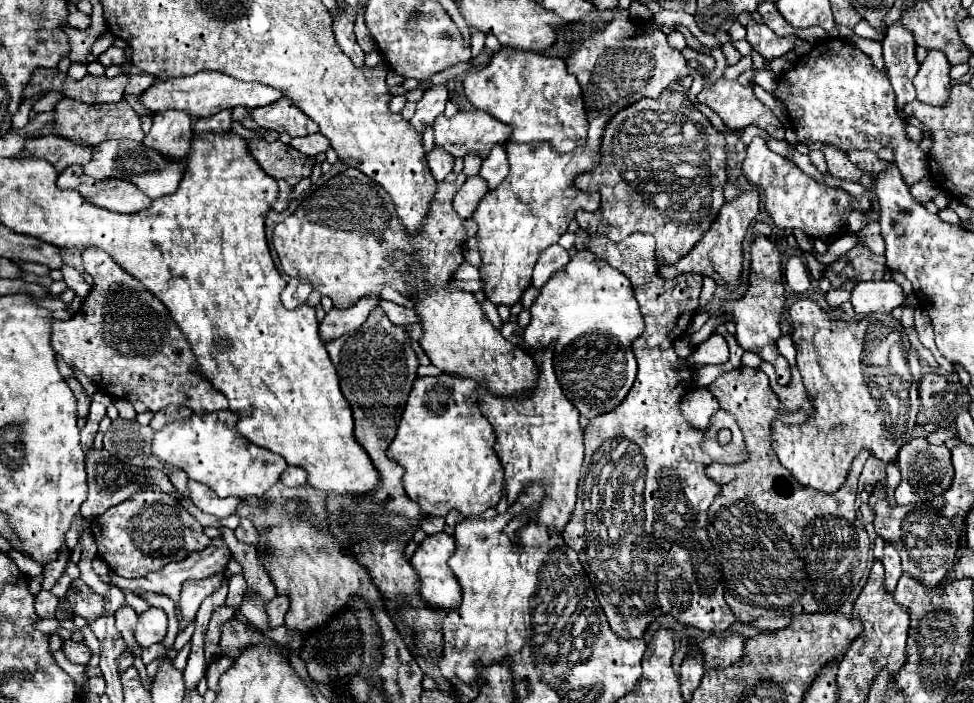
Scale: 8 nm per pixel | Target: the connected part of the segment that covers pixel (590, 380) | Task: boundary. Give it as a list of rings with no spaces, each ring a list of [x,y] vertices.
[[[579,250],[565,268],[557,270],[547,284],[543,284],[531,306],[531,322],[525,328],[521,346],[527,348],[531,336],[533,344],[543,342],[547,346],[555,342],[555,374],[563,392],[577,406],[581,416],[595,418],[601,412],[613,410],[627,396],[637,374],[637,360],[631,350],[631,340],[639,336],[639,332],[643,332],[643,318],[629,278],[623,272],[617,272],[609,262],[597,258],[593,252]]]

